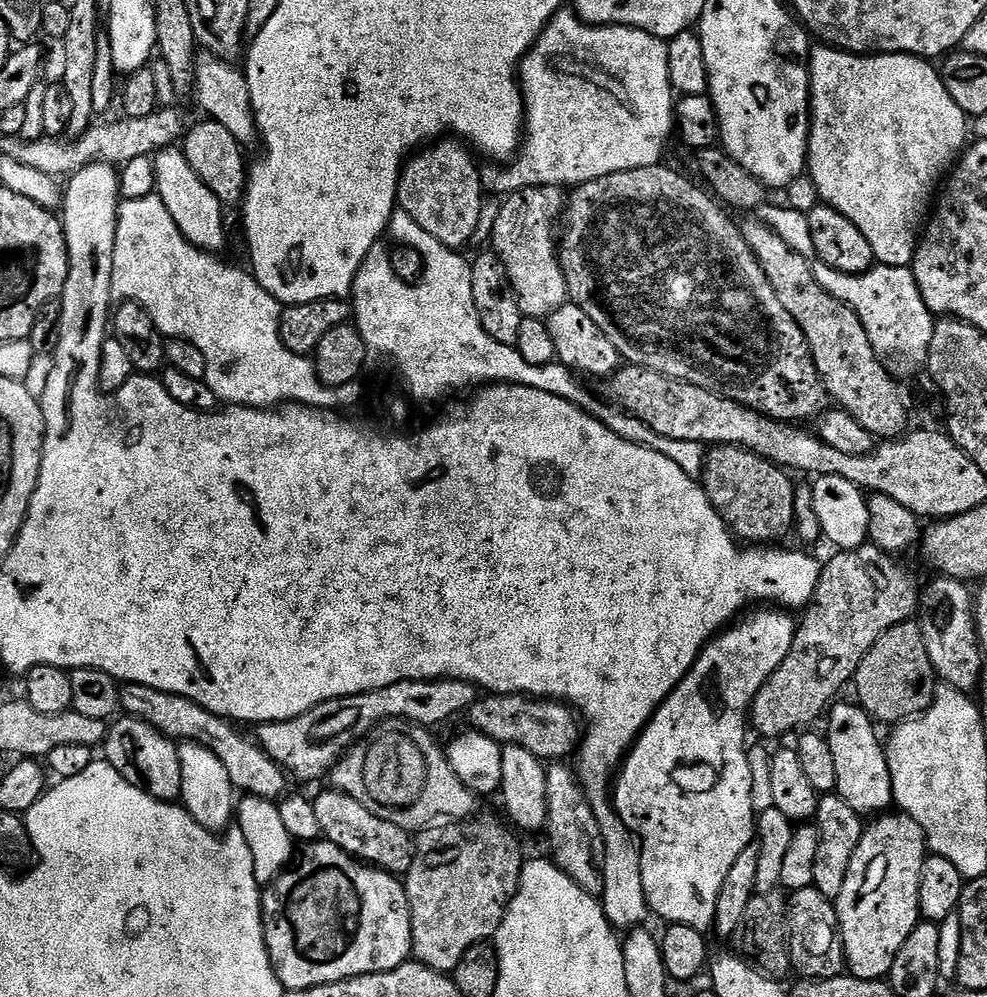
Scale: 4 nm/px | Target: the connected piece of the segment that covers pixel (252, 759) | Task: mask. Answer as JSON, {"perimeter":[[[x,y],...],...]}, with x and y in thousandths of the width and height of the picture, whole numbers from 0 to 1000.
{"perimeter":[[[126,686],[122,692],[122,708],[133,721],[147,722],[172,742],[198,744],[212,750],[223,761],[225,768],[229,768],[233,784],[244,795],[280,804],[293,793],[292,775],[264,752],[254,737],[246,738],[242,734],[244,731],[236,723],[228,722],[227,719],[201,708],[201,704],[187,698],[156,692],[152,688]]]}

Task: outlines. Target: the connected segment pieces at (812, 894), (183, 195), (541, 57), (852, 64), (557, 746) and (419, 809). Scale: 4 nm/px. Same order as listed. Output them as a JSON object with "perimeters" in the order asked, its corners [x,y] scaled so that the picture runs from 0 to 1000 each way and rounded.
{"perimeters":[[[[818,891],[801,896],[797,900],[798,913],[796,926],[798,929],[798,950],[802,953],[802,969],[812,980],[821,983],[840,983],[846,979],[854,979],[857,975],[855,962],[855,943],[851,939],[851,922],[847,920],[847,908],[835,900],[827,891]]],[[[183,147],[166,148],[157,153],[156,163],[157,196],[162,197],[164,203],[168,203],[168,211],[172,211],[172,219],[176,219],[176,227],[180,227],[180,231],[184,231],[187,239],[199,249],[205,249],[208,253],[216,255],[222,254],[222,249],[227,245],[228,206],[223,204],[217,191],[213,191],[213,187],[209,187],[209,183],[205,183],[205,179],[201,179],[197,171],[193,171]]],[[[568,10],[559,16],[543,44],[527,61],[525,79],[531,96],[533,139],[522,159],[508,168],[508,173],[503,166],[489,170],[489,184],[495,194],[518,195],[530,189],[567,189],[571,185],[587,187],[614,175],[670,163],[673,139],[683,132],[677,46],[670,37],[629,24],[601,26],[591,23],[583,11]]],[[[827,46],[822,49],[818,67],[819,99],[821,101],[818,176],[820,178],[823,176],[823,185],[827,188],[828,195],[831,196],[830,200],[839,208],[849,211],[857,219],[861,219],[861,223],[865,223],[865,227],[869,227],[869,231],[873,231],[873,235],[877,235],[877,243],[881,243],[889,262],[892,265],[901,265],[911,269],[919,269],[923,266],[928,254],[930,234],[937,228],[938,218],[946,205],[946,198],[949,196],[954,182],[966,172],[967,165],[972,161],[982,143],[981,124],[983,124],[983,118],[973,109],[971,102],[967,102],[967,98],[963,98],[963,90],[958,90],[955,75],[950,71],[949,65],[947,68],[944,64],[947,63],[930,56],[918,56],[915,52],[868,54],[853,52],[850,48],[842,46]]],[[[490,696],[476,711],[477,718],[482,725],[479,726],[481,733],[492,736],[508,748],[529,748],[552,764],[567,764],[575,760],[571,758],[578,757],[579,754],[581,757],[590,741],[590,730],[586,725],[585,715],[576,707],[565,702]]],[[[390,722],[345,759],[344,765],[334,776],[334,782],[338,784],[337,789],[341,793],[355,796],[360,803],[367,805],[367,808],[377,816],[382,816],[388,823],[398,824],[399,828],[418,837],[441,827],[447,820],[469,824],[481,819],[484,799],[472,792],[468,784],[464,784],[464,776],[460,776],[459,770],[455,768],[453,755],[437,738],[433,731],[413,723]]]]}

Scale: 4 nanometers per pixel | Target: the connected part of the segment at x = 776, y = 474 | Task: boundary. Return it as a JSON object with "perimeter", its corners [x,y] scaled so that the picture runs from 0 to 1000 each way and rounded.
{"perimeter":[[[745,445],[718,448],[713,459],[711,488],[747,543],[778,548],[793,543],[790,541],[803,533],[803,478],[790,466],[782,465],[757,449],[747,449]]]}

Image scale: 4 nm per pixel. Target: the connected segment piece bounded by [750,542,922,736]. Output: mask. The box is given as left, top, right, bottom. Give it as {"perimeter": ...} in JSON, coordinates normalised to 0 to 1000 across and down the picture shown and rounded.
{"perimeter":[[[882,544],[871,550],[851,552],[832,569],[829,588],[823,597],[823,604],[814,611],[810,619],[806,639],[800,648],[800,656],[788,672],[768,692],[760,711],[760,726],[766,729],[770,738],[794,738],[797,734],[810,735],[818,731],[827,721],[840,713],[841,707],[855,689],[864,685],[873,660],[902,632],[911,626],[921,625],[929,617],[934,601],[934,586],[931,586],[914,567],[907,557],[895,554]]]}

